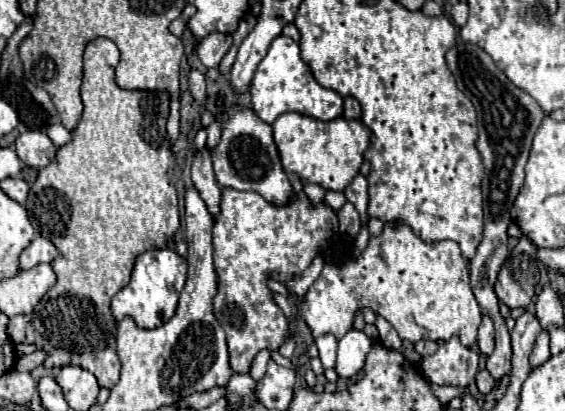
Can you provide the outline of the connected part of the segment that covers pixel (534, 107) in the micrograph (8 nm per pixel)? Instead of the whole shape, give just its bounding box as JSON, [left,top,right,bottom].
[446,42,544,382]

